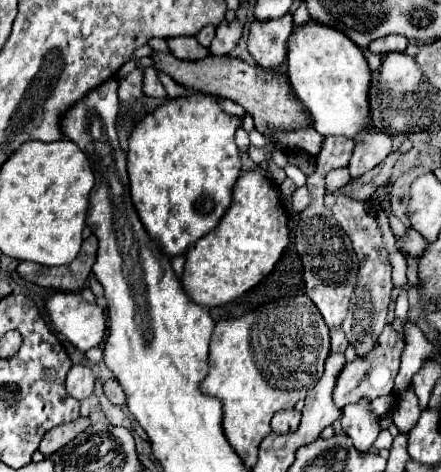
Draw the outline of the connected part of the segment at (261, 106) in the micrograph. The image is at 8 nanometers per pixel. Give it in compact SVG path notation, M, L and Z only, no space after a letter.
M157 52L153 54L153 58L155 58L155 68L167 72L177 84L203 92L203 94L223 96L227 100L241 104L255 118L255 128L261 134L267 134L273 128L295 130L295 128L303 128L309 124L309 112L293 96L287 76L279 72L259 68L259 66L249 66L243 60L233 58L233 56L221 56L221 58L207 56L199 62L187 62L187 60L177 60L171 54Z

